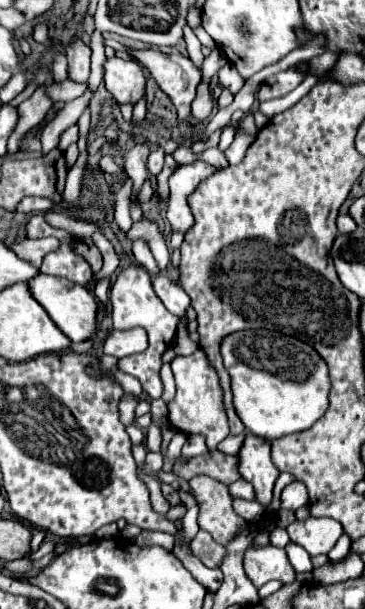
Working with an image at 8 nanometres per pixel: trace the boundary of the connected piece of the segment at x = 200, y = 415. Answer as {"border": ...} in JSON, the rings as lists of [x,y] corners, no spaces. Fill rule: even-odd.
{"border":[[[198,349],[192,355],[186,357],[176,357],[172,363],[172,371],[176,377],[176,397],[168,405],[168,419],[170,423],[188,433],[202,433],[206,435],[206,443],[218,445],[222,439],[228,437],[228,417],[226,417],[226,407],[224,407],[224,393],[220,387],[218,373],[214,367],[208,363],[208,357],[202,349]]]}

